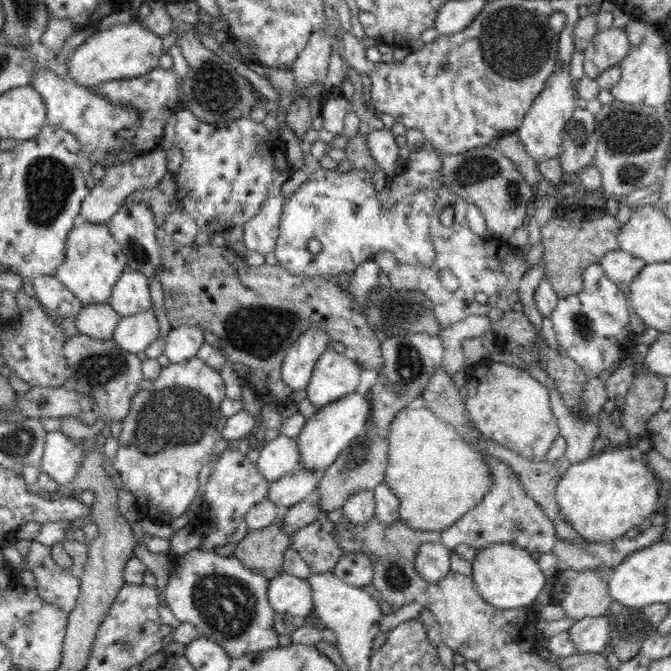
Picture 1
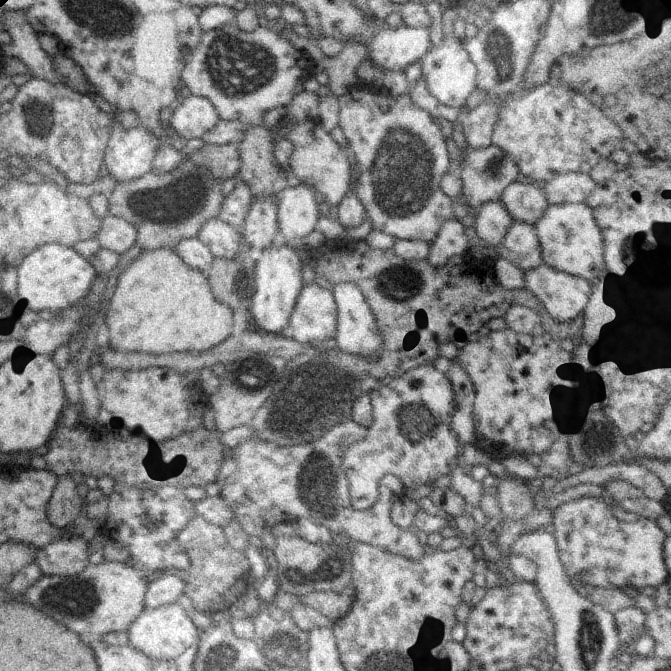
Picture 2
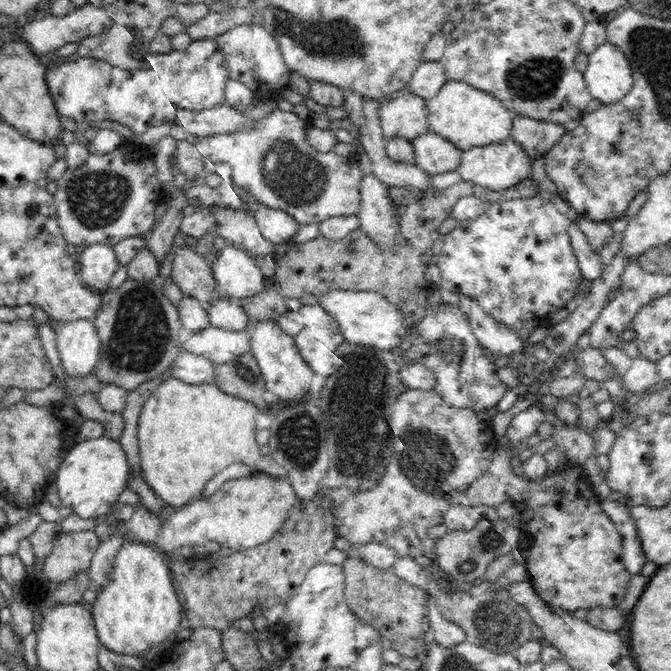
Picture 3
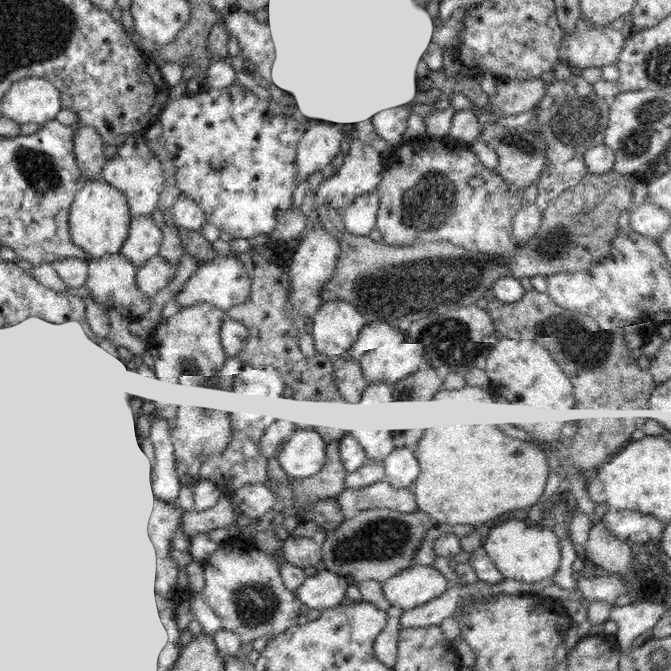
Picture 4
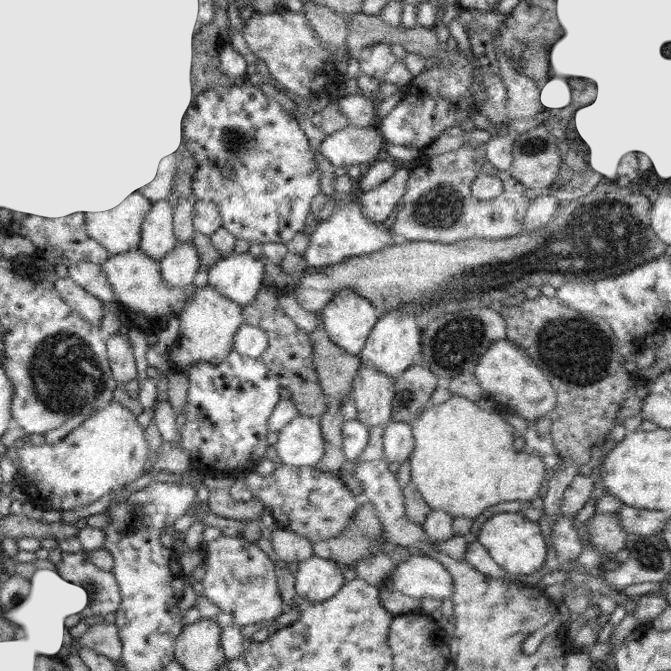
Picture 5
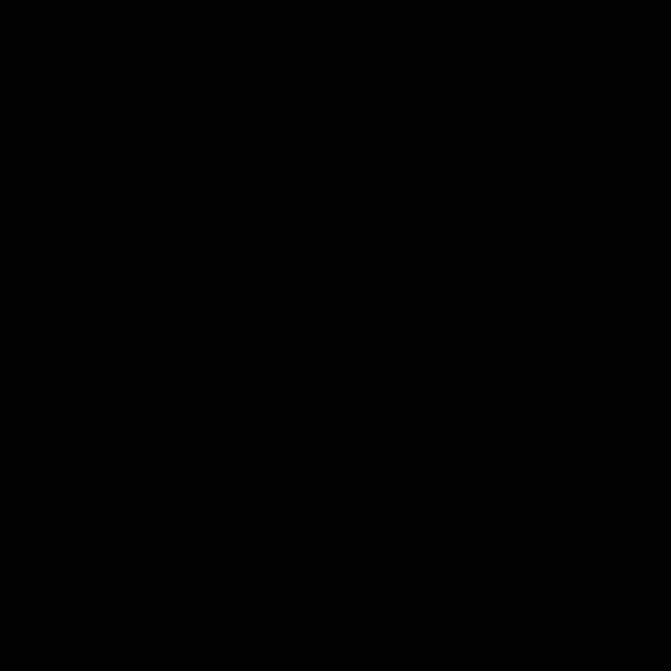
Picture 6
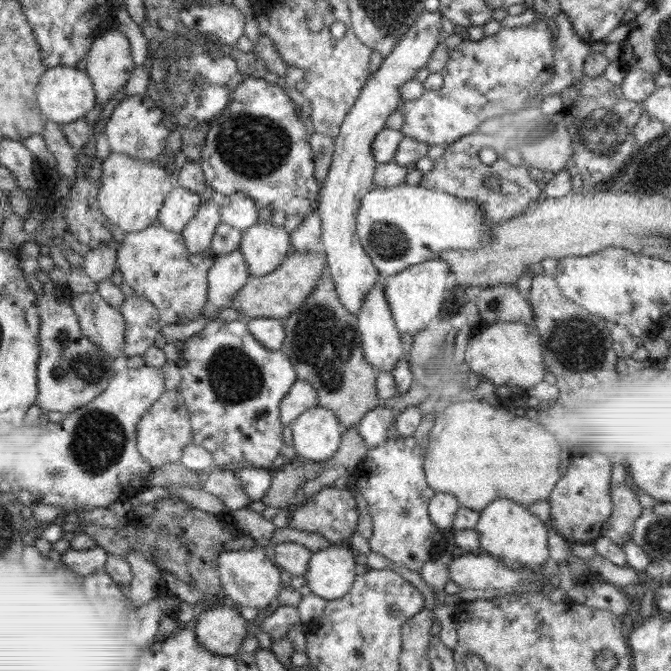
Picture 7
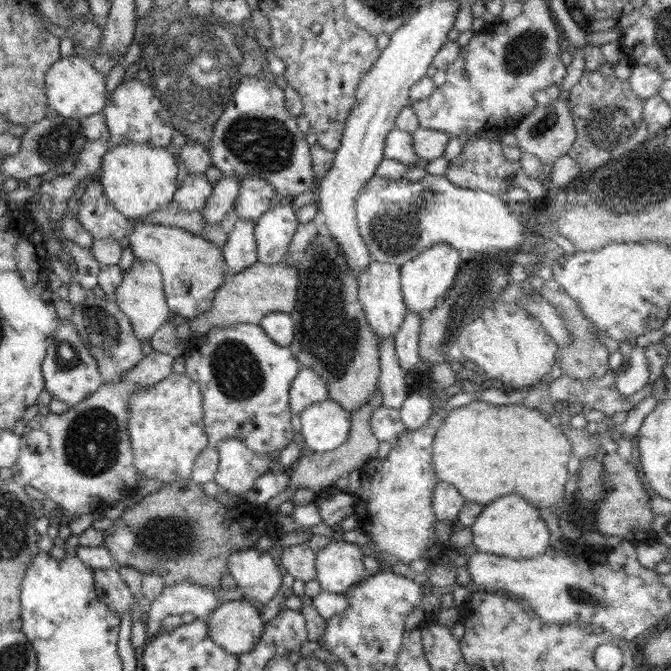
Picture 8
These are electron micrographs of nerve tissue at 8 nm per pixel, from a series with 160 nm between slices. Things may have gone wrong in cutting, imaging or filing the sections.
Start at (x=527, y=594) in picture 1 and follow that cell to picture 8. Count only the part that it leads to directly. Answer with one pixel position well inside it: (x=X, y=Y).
(x=509, y=527)

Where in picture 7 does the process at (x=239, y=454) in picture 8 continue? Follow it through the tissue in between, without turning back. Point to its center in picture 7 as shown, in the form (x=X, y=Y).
(x=226, y=485)

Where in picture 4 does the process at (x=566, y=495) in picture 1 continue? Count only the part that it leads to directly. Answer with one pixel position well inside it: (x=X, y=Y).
(x=664, y=479)

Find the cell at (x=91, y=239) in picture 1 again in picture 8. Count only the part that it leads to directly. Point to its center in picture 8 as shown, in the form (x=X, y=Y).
(x=138, y=179)

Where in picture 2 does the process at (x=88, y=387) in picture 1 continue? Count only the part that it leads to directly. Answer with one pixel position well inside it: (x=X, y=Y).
(x=485, y=174)

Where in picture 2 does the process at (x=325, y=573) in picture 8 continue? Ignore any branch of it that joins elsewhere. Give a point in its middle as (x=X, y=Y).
(x=193, y=117)

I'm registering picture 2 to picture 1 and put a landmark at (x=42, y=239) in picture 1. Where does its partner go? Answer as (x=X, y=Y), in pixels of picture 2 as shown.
(x=620, y=215)

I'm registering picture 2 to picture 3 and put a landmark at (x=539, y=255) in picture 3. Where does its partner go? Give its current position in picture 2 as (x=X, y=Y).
(x=545, y=406)

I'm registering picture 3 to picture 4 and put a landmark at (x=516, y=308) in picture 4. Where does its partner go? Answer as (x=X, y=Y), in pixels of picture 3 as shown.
(x=321, y=531)

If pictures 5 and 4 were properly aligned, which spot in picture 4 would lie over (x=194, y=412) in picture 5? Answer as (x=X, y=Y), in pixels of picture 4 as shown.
(x=203, y=419)

